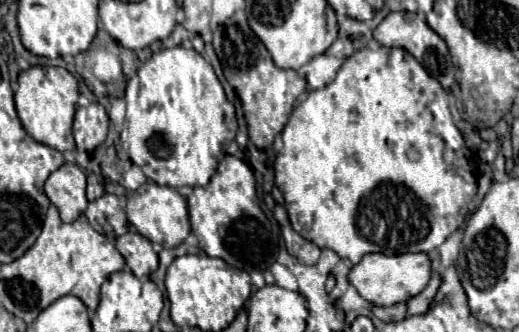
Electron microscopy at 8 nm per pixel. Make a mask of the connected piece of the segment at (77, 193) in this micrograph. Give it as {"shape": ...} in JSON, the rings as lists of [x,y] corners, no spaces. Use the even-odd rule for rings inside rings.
{"shape":[[[64,163],[60,169],[56,169],[48,177],[44,191],[58,207],[64,223],[76,221],[86,211],[86,173],[78,165]]]}

